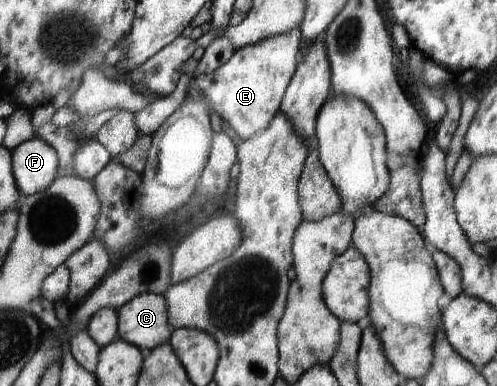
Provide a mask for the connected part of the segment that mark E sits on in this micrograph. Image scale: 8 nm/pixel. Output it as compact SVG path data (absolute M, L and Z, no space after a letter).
M300 28L280 33L256 45L235 49L228 62L214 72L203 73L194 78L194 84L210 98L210 110L226 120L242 140L261 133L281 110L286 89L300 63L303 36Z

